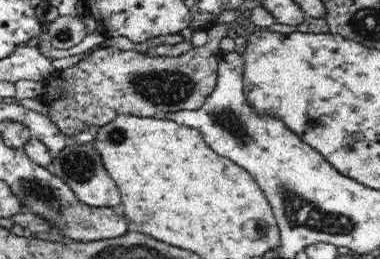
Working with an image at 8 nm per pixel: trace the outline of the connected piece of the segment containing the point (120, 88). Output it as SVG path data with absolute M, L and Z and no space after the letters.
M216 23L208 29L208 41L203 47L195 47L183 52L180 56L160 56L152 58L138 51L122 50L114 47L96 49L79 61L76 65L52 73L45 81L48 94L44 94L41 102L50 109L49 118L57 128L69 138L78 136L93 126L104 126L116 120L118 116L159 118L163 114L182 110L200 110L206 99L218 86L218 66L225 53L220 49L220 42L230 36L233 23Z

